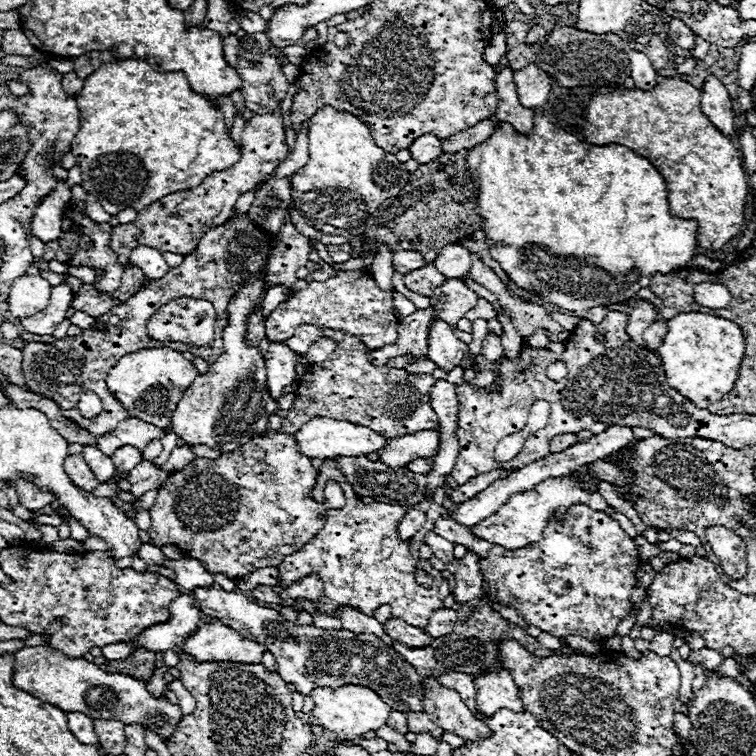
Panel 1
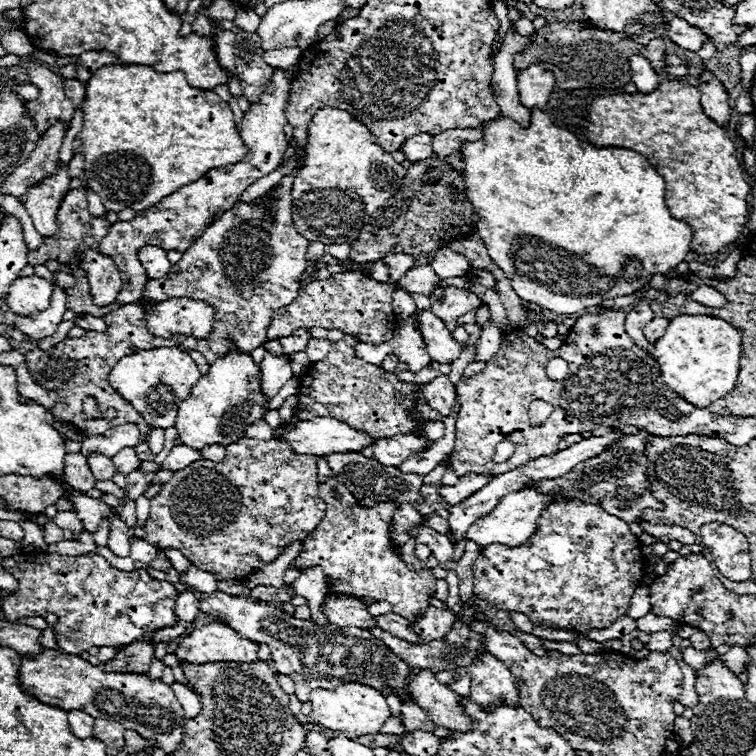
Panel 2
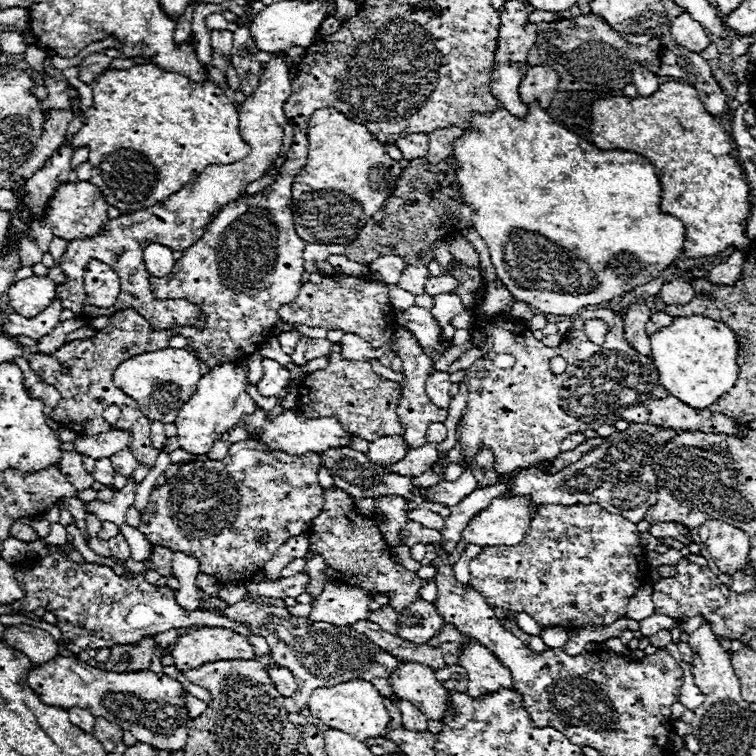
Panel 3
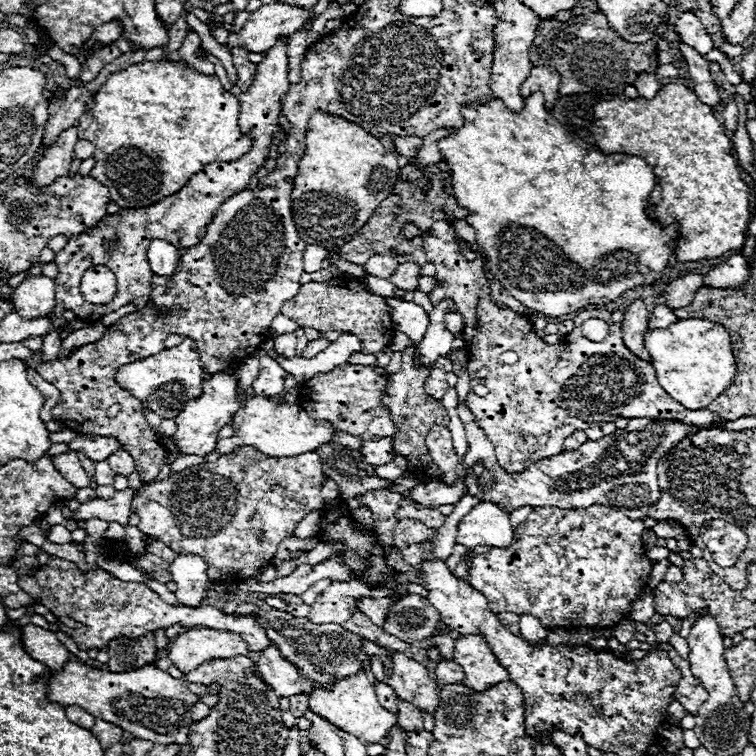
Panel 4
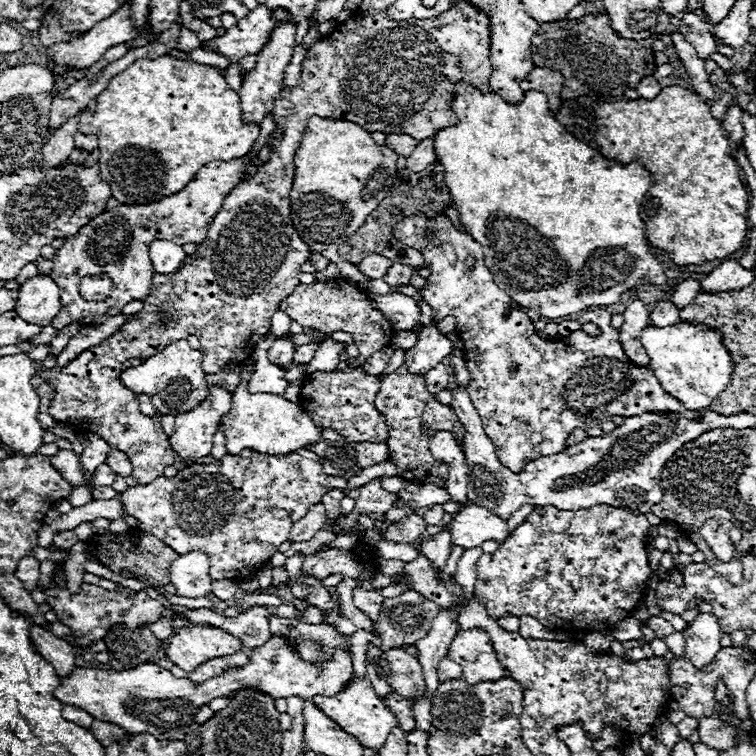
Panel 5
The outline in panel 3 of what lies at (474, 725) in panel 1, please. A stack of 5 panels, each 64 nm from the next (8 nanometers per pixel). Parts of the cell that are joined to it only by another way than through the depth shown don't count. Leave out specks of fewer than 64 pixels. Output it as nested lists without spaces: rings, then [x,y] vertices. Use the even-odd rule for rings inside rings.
[[[410,660],[400,662],[400,668],[388,678],[388,684],[400,700],[414,702],[414,706],[418,706],[428,720],[442,720],[448,690],[436,680],[432,668]]]

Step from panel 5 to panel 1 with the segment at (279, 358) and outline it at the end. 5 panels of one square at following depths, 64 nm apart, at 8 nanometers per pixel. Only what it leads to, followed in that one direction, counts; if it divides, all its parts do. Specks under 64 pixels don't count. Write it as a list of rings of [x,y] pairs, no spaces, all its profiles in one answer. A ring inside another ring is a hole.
[[[298,326],[298,330],[294,332],[294,338],[288,338],[284,344],[296,354],[306,354],[308,346],[312,342],[316,342],[318,336],[322,336],[320,330],[322,328],[318,328],[318,326]]]

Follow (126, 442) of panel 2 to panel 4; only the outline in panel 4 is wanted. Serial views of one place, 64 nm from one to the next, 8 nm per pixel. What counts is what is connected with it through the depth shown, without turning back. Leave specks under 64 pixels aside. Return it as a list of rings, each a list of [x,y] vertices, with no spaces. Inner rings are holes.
[[[76,436],[72,442],[68,442],[70,450],[82,450],[92,462],[102,462],[114,450],[120,448],[116,438],[104,438],[104,436]]]

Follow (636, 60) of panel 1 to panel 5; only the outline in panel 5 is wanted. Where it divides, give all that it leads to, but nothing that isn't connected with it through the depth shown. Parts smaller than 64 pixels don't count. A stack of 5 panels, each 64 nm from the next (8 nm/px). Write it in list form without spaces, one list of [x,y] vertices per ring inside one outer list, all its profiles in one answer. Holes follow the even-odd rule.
[[[650,76],[650,78],[642,78],[642,82],[640,82],[638,88],[636,88],[636,92],[640,94],[640,98],[646,98],[646,100],[656,98],[660,90],[662,90],[662,88],[660,88],[660,84],[658,84],[658,80],[656,80],[654,76]]]

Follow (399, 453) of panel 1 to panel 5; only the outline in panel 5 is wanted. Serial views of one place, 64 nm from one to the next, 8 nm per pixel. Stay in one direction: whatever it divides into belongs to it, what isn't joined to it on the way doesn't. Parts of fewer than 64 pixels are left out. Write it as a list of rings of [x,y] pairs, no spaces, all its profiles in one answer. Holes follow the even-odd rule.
[[[386,442],[354,444],[354,452],[356,452],[356,464],[360,468],[366,468],[366,466],[372,466],[376,462],[388,460],[388,444]]]

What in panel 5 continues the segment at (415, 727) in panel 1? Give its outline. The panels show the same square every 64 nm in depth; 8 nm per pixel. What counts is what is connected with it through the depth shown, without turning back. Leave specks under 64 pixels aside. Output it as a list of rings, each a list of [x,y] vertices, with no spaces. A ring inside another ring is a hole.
[[[390,692],[384,700],[384,706],[388,706],[390,708],[390,712],[394,712],[396,714],[396,718],[398,718],[398,724],[400,724],[400,728],[402,730],[406,730],[406,732],[412,732],[414,730],[414,718],[412,718],[412,704],[404,698],[404,696],[400,696],[398,692]]]

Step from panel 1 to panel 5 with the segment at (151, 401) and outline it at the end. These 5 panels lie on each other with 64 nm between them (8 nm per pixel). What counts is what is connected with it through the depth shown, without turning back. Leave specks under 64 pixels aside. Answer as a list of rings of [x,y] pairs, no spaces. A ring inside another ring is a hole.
[[[176,340],[168,344],[162,352],[150,356],[144,364],[136,368],[126,368],[120,376],[122,384],[130,388],[132,392],[144,392],[150,396],[154,408],[160,414],[182,414],[188,410],[194,410],[200,406],[202,398],[208,396],[208,384],[204,380],[204,370],[202,370],[202,354],[194,348],[188,346],[186,340]]]

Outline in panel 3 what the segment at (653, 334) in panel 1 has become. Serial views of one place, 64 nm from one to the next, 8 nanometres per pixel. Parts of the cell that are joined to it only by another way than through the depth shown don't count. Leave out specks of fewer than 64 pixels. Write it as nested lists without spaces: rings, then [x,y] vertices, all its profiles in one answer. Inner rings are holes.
[[[658,310],[658,312],[652,312],[652,316],[650,316],[650,322],[646,324],[646,332],[648,334],[652,334],[652,332],[658,332],[658,330],[662,330],[662,328],[666,328],[666,326],[670,326],[672,324],[672,316],[668,316],[666,312],[662,312],[662,310]]]

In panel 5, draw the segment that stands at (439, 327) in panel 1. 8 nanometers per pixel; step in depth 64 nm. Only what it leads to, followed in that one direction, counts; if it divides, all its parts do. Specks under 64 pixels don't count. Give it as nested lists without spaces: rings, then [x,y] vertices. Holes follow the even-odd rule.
[[[368,292],[372,306],[378,308],[394,326],[394,330],[412,330],[418,324],[420,308],[414,298],[390,292],[390,294],[372,294]]]

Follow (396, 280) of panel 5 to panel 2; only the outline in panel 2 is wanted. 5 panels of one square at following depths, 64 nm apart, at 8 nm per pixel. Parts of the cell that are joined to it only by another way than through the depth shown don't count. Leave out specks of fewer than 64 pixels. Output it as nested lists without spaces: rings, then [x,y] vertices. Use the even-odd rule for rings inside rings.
[[[414,266],[402,276],[400,288],[404,288],[406,292],[412,292],[412,294],[426,294],[428,296],[438,280],[440,278],[434,274],[432,266]]]

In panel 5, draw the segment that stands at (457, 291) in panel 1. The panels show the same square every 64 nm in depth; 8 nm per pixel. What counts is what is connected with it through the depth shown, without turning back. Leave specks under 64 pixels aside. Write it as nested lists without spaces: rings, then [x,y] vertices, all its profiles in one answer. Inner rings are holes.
[[[432,322],[430,326],[426,326],[420,332],[418,342],[410,350],[406,350],[404,364],[410,374],[424,376],[430,368],[434,368],[438,362],[442,362],[448,354],[452,354],[452,344],[446,336],[442,336],[436,330],[436,322]]]

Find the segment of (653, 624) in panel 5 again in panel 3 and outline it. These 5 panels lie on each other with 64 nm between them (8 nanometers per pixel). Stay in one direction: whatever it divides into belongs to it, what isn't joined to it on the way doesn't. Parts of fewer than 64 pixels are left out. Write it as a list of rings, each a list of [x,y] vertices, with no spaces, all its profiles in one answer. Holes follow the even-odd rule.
[[[660,630],[654,636],[650,636],[650,644],[658,646],[658,648],[666,648],[668,644],[672,644],[672,632],[670,630]]]

